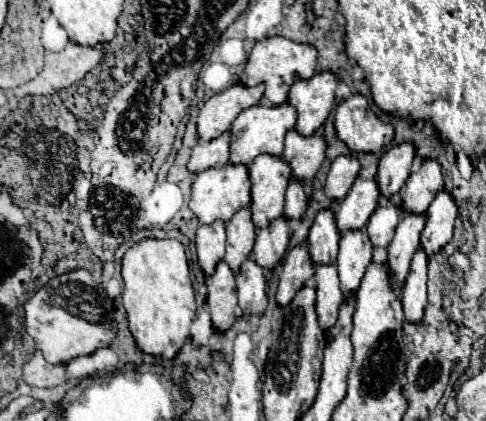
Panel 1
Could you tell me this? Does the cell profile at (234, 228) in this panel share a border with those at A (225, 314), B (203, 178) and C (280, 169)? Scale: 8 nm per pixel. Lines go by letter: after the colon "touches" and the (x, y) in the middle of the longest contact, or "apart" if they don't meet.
A: touches (229, 267)
B: touches (236, 212)
C: touches (251, 219)

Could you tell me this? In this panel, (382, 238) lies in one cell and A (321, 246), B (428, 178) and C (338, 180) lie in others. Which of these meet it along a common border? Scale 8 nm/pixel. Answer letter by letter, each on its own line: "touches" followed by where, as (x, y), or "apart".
A: apart
B: touches (400, 205)
C: apart

